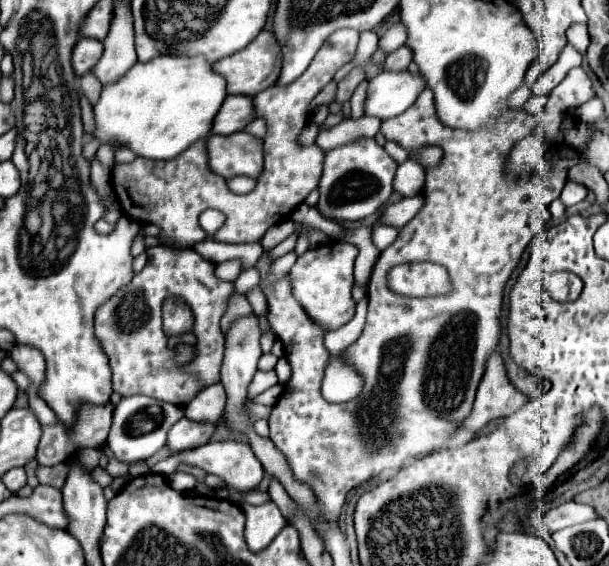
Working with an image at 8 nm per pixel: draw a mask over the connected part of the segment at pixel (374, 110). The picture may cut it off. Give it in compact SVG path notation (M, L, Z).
M382 71L368 85L364 115L378 117L380 121L396 117L416 101L424 87L426 83L420 75L412 75L408 71L404 73Z

